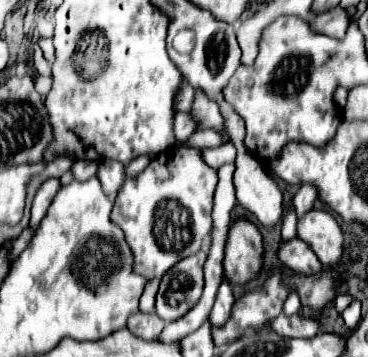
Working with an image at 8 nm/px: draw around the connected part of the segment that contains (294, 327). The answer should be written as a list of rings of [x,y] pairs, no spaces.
[[[283,313],[271,323],[272,331],[283,335],[283,337],[315,337],[317,335],[317,321],[313,319],[305,319],[301,315],[293,315],[293,317],[285,317]]]

